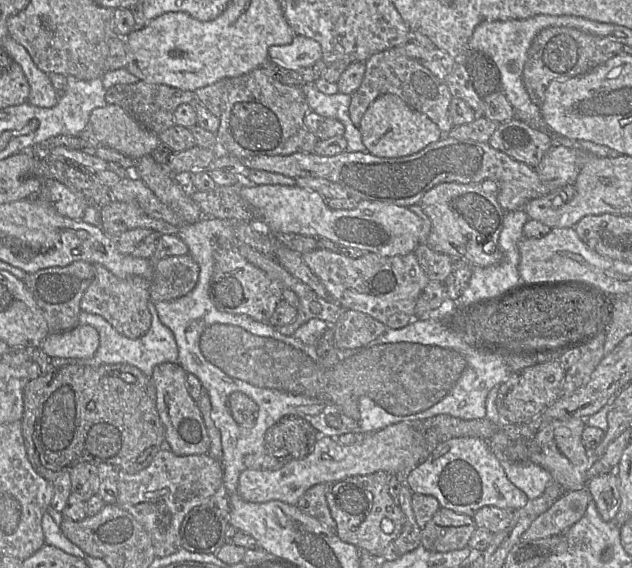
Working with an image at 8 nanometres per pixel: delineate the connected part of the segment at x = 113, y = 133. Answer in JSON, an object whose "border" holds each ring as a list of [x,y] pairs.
{"border":[[[107,104],[104,107],[92,110],[87,130],[92,132],[100,145],[114,149],[131,159],[149,156],[161,143],[158,135],[141,126],[124,109],[114,104]]]}

